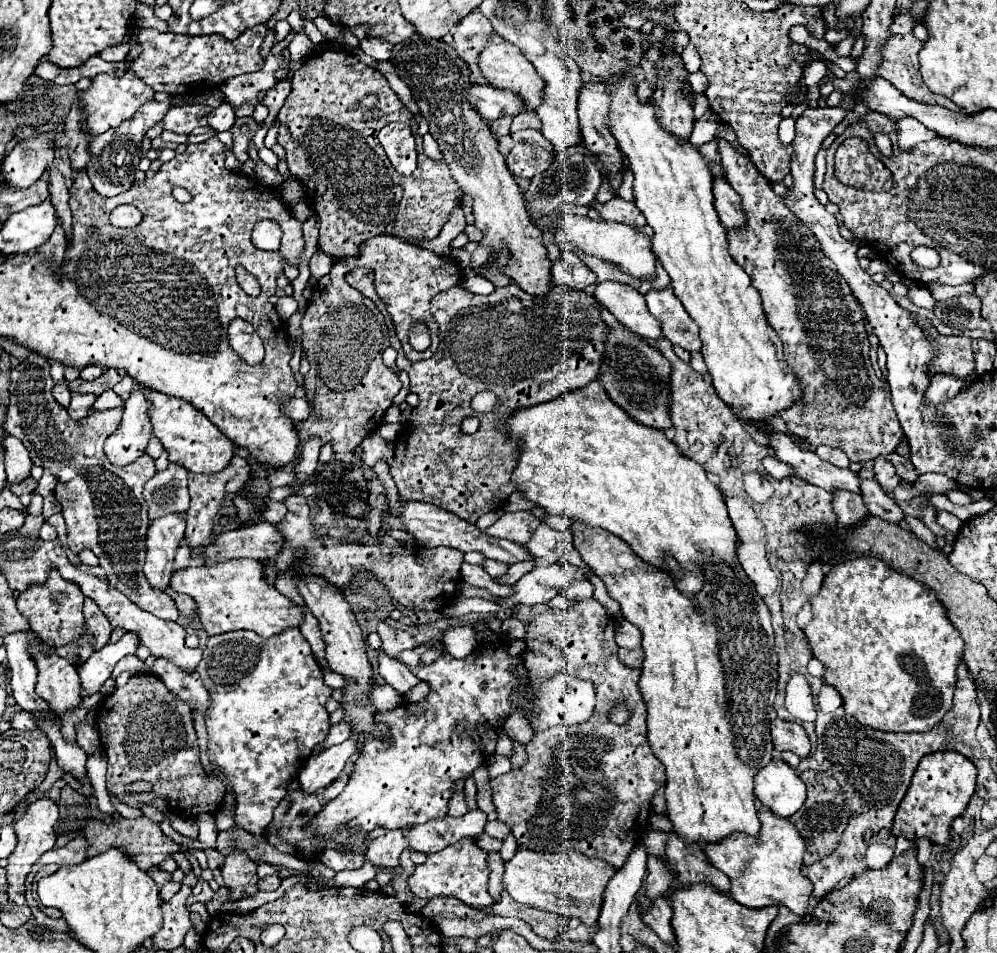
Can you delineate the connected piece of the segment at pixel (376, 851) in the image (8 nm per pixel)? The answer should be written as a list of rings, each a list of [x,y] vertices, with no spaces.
[[[388,830],[384,836],[380,836],[368,844],[366,860],[378,868],[378,874],[374,880],[378,882],[380,890],[392,882],[390,870],[400,866],[398,858],[400,858],[402,850],[408,848],[408,840],[402,834],[404,834],[402,830]]]

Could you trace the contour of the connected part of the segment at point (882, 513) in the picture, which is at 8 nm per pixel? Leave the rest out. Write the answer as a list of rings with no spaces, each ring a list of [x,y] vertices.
[[[862,480],[860,486],[862,486],[862,498],[872,516],[878,516],[892,524],[900,524],[904,520],[902,508],[884,494],[884,490],[876,480]]]

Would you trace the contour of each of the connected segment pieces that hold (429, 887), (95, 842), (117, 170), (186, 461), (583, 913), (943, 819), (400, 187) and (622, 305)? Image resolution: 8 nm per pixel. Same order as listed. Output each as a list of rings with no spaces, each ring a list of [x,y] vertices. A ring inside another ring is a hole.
[[[466,838],[436,854],[430,854],[424,864],[416,866],[414,874],[408,880],[408,886],[418,898],[450,896],[472,908],[486,908],[494,904],[492,896],[488,894],[488,874],[488,852],[478,848],[478,844],[472,838]]]
[[[140,818],[140,820],[118,820],[118,822],[110,822],[104,824],[100,820],[88,820],[86,828],[84,828],[84,836],[88,840],[88,850],[86,850],[86,858],[98,856],[110,848],[118,848],[122,850],[126,856],[130,856],[138,868],[142,868],[144,872],[148,872],[148,868],[158,866],[162,860],[170,858],[174,852],[180,850],[180,846],[176,842],[172,842],[168,836],[162,834],[160,826],[156,822],[152,822],[150,818]]]
[[[164,100],[164,102],[150,102],[150,104],[142,104],[142,108],[138,108],[138,112],[122,122],[118,128],[112,128],[100,136],[94,136],[88,142],[88,152],[90,152],[90,162],[86,166],[86,172],[92,180],[92,186],[98,194],[102,196],[118,196],[122,192],[126,192],[132,184],[134,184],[134,172],[138,170],[138,164],[142,160],[142,140],[144,134],[148,132],[148,128],[152,128],[154,124],[158,124],[162,120],[162,116],[166,116],[166,112],[170,110],[170,106],[174,106],[174,100]]]
[[[148,390],[146,398],[150,402],[148,416],[154,426],[154,436],[162,442],[170,462],[182,464],[186,466],[186,470],[200,472],[200,474],[220,472],[228,466],[228,462],[234,456],[234,442],[228,440],[200,410],[196,410],[186,400],[170,398],[154,390]]]
[[[520,846],[516,850],[516,856],[510,862],[506,862],[504,886],[506,892],[520,904],[558,914],[562,918],[576,916],[582,920],[582,924],[596,926],[606,884],[614,874],[614,866],[598,858],[586,858],[578,852],[542,854]]]
[[[954,750],[928,754],[918,764],[910,788],[900,802],[892,834],[904,836],[908,840],[928,838],[930,842],[936,844],[950,842],[950,824],[966,810],[966,804],[970,802],[974,788],[976,788],[976,766],[964,754]]]
[[[344,50],[314,52],[292,78],[292,92],[278,112],[278,144],[286,150],[286,164],[312,198],[320,216],[320,248],[332,258],[356,252],[372,236],[434,238],[464,198],[442,160],[432,160],[422,150],[422,136],[406,104],[394,94],[388,80],[374,68],[358,62]],[[366,96],[376,96],[374,106],[364,106]],[[408,120],[418,144],[418,168],[410,176],[384,170],[386,158],[378,142],[380,124]]]
[[[602,282],[594,290],[594,298],[602,306],[606,306],[616,316],[616,320],[634,334],[646,340],[662,338],[662,326],[648,312],[646,300],[642,294],[638,294],[638,290],[616,282]]]

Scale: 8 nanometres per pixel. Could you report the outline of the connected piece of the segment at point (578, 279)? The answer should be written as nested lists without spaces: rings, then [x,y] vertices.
[[[570,245],[561,249],[560,257],[552,264],[552,280],[556,284],[566,284],[570,288],[584,290],[596,282],[596,276],[576,254]]]

